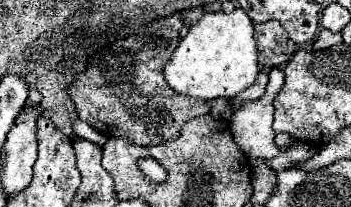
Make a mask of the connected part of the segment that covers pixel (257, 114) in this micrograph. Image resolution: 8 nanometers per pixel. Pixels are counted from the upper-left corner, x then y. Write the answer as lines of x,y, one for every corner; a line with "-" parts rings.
275,67
271,73
269,73
269,83
267,83
267,91
261,99
257,101
245,101
241,107
235,109
233,117
231,117
231,133
237,141
237,145
251,157
265,157
265,159
271,159
275,155
279,155
279,149
273,141
275,137
275,131
271,127
273,123
273,99
277,95
277,91
281,89
283,85
283,73

